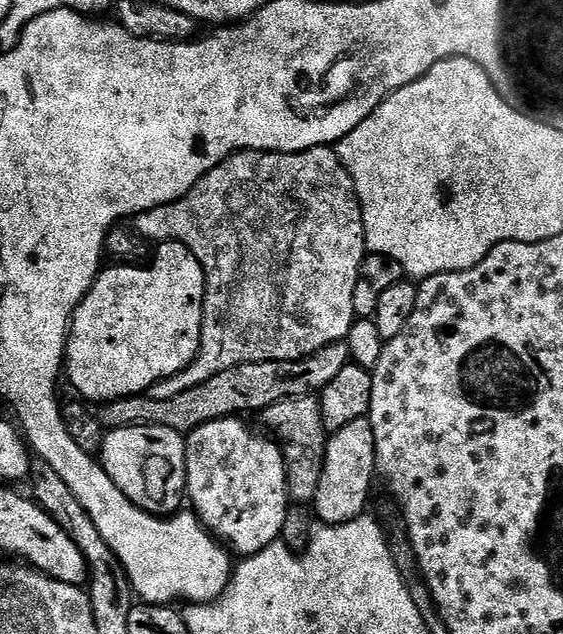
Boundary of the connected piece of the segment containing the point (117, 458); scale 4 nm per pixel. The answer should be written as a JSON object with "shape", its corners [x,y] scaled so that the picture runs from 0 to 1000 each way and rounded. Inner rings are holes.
{"shape":[[[242,670],[217,677],[195,677],[185,685],[176,713],[178,732],[185,733],[190,749],[254,806],[281,812],[306,812],[323,801],[332,784],[329,770],[329,689],[304,674],[281,670]]]}

